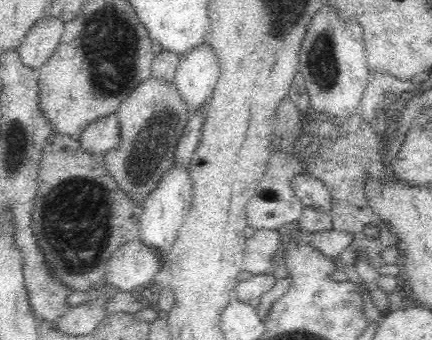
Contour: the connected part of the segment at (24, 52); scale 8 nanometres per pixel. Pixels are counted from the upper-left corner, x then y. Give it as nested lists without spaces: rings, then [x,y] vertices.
[[[45,17],[36,22],[17,51],[21,63],[28,69],[37,70],[56,52],[64,33],[64,22],[55,17]]]

